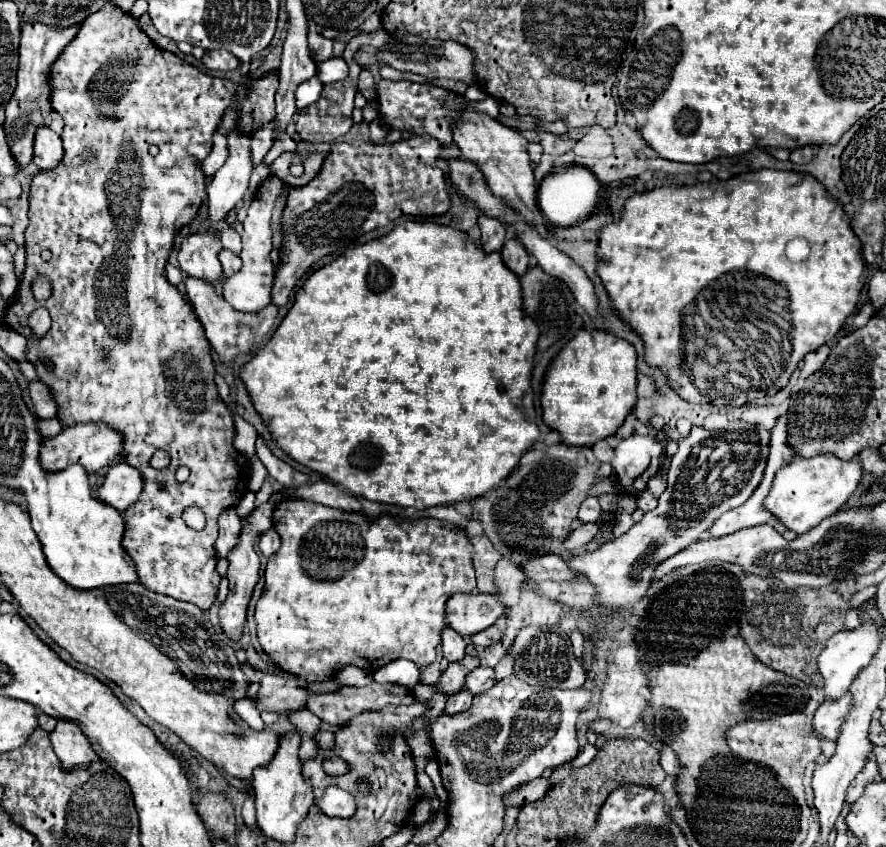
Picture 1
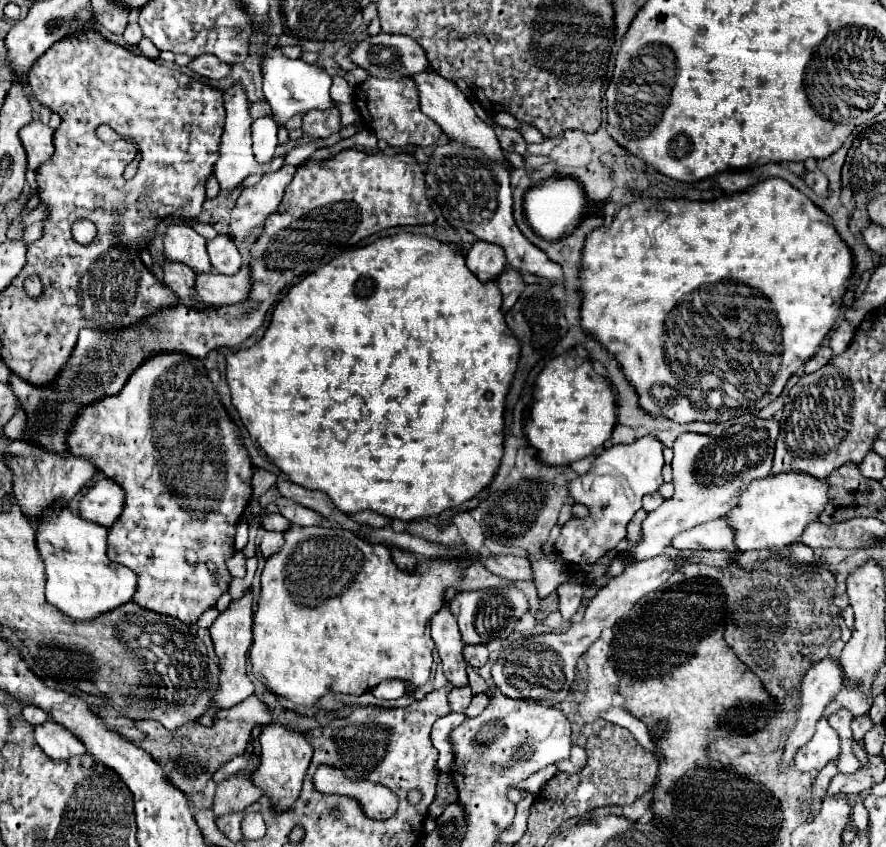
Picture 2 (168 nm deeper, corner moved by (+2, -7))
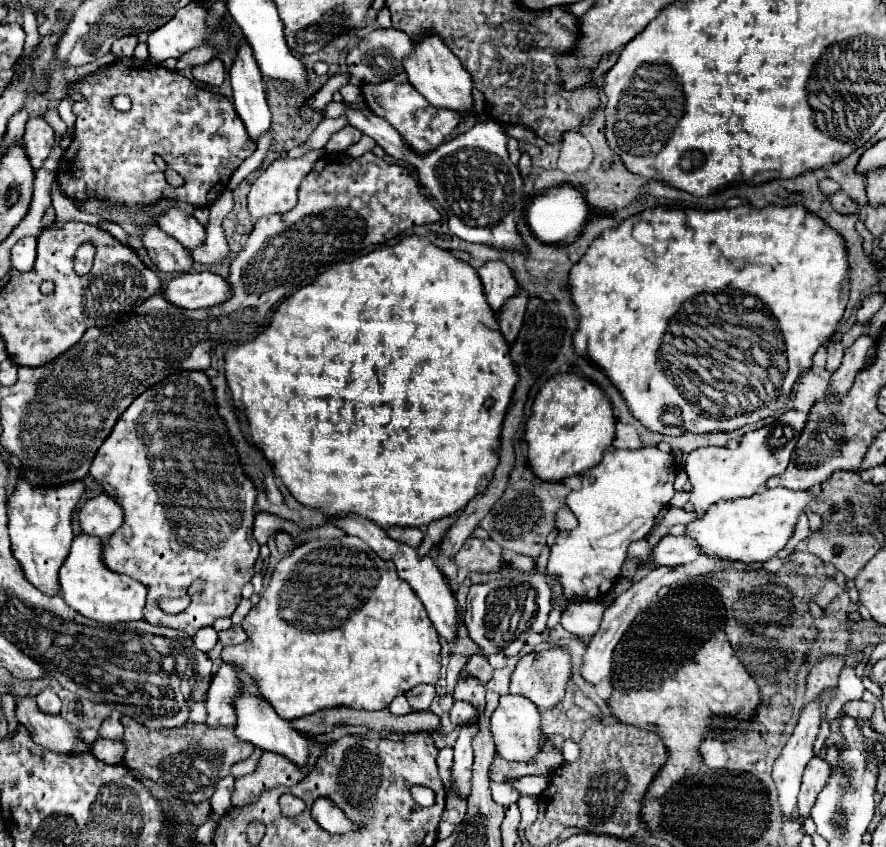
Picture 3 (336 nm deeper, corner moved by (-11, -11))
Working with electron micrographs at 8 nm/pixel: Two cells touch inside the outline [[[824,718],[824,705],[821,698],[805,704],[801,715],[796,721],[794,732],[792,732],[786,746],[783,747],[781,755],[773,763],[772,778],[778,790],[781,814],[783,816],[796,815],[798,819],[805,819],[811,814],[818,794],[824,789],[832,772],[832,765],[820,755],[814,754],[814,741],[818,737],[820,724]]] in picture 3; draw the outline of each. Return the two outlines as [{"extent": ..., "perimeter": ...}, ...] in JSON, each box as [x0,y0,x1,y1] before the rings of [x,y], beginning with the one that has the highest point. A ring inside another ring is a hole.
[{"extent":[772,698,824,816],"perimeter":[[[821,698],[805,704],[802,708],[801,715],[796,721],[794,732],[792,732],[786,746],[783,747],[781,755],[773,763],[772,778],[778,790],[780,800],[781,814],[783,816],[796,815],[797,810],[797,797],[801,786],[801,779],[804,774],[804,768],[810,762],[814,754],[814,741],[818,737],[820,731],[820,724],[824,718],[824,705]]]},{"extent":[796,755,832,819],"perimeter":[[[815,755],[804,768],[801,786],[797,797],[796,817],[805,819],[811,814],[818,794],[824,789],[832,772],[832,765],[820,755]]]}]

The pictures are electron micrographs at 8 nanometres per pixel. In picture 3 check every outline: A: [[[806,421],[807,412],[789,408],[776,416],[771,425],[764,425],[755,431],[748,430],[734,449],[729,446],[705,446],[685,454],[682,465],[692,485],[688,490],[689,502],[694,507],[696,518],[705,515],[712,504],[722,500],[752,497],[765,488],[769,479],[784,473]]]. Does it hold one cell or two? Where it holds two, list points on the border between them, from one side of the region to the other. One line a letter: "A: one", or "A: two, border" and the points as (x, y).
A: one

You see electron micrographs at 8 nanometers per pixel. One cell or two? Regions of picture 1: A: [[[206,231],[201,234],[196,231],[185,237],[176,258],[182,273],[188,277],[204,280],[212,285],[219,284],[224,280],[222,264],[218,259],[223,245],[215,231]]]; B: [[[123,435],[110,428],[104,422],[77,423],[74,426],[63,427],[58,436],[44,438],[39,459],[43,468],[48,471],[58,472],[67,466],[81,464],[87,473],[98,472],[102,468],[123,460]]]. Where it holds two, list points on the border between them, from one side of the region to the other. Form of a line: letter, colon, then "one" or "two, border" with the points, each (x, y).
A: one
B: one

